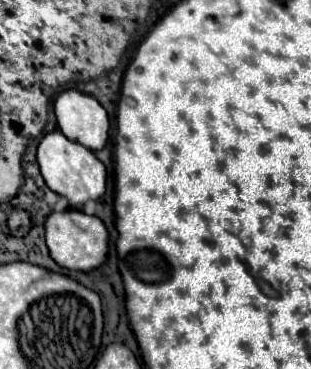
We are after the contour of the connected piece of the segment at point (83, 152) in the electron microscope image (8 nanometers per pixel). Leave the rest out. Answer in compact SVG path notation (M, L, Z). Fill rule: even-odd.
M60 130L48 132L40 140L36 160L38 160L38 168L40 168L40 174L46 182L46 186L52 192L66 198L70 208L74 208L74 210L82 210L82 206L88 200L98 200L106 190L106 168L104 168L104 164L94 156L92 150L80 146L78 142L68 140Z

